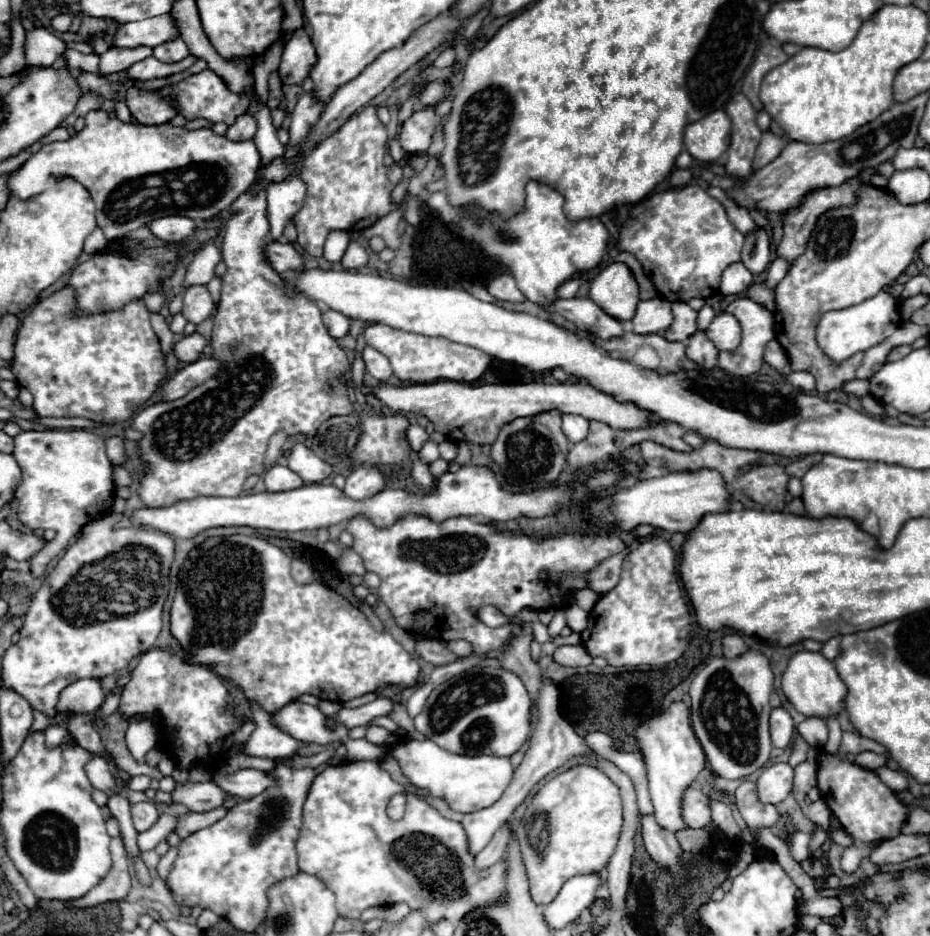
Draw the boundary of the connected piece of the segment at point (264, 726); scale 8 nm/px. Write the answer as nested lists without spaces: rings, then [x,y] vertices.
[[[253,701],[251,711],[253,711],[255,723],[257,723],[257,729],[253,731],[253,735],[247,741],[247,747],[243,751],[245,755],[281,759],[281,757],[297,755],[299,749],[305,745],[305,741],[299,741],[299,739],[295,739],[295,737],[285,735],[283,731],[279,731],[269,721],[269,713],[257,701]]]

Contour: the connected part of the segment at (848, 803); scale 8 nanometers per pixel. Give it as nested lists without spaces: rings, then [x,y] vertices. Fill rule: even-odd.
[[[843,733],[843,741],[839,747],[839,753],[835,755],[827,755],[821,753],[819,755],[819,791],[823,801],[829,805],[829,809],[833,811],[833,815],[841,821],[843,829],[847,833],[851,833],[851,837],[855,839],[855,843],[851,847],[845,849],[843,857],[841,857],[841,869],[845,873],[853,873],[859,865],[861,859],[865,859],[871,853],[869,843],[871,841],[883,841],[889,837],[895,837],[901,829],[901,825],[907,821],[909,815],[909,807],[903,805],[897,795],[885,785],[881,783],[881,779],[863,767],[857,767],[855,763],[847,763],[841,761],[841,755],[845,753],[861,753],[861,751],[877,751],[883,753],[885,747],[879,745],[873,739],[861,737],[861,735],[853,735],[853,733]]]

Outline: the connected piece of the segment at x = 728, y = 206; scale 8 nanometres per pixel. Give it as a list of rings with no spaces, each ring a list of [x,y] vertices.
[[[709,187],[707,189],[707,193],[711,195],[711,197],[715,197],[715,199],[719,199],[721,201],[721,205],[725,207],[725,211],[727,211],[727,217],[729,217],[729,221],[737,227],[737,229],[741,229],[741,233],[749,233],[749,231],[753,231],[753,229],[757,229],[757,225],[753,223],[753,219],[749,217],[749,211],[747,209],[743,209],[743,207],[739,207],[729,195],[727,195],[727,191],[725,189],[721,189],[721,187]]]

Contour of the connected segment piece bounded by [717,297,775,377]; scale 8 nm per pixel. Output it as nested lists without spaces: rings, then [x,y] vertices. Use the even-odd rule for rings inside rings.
[[[741,297],[737,301],[733,301],[729,305],[729,313],[737,317],[737,321],[741,323],[741,329],[743,329],[743,339],[741,339],[741,345],[737,347],[735,353],[725,353],[721,351],[719,353],[719,369],[723,369],[723,373],[731,375],[731,377],[749,377],[749,375],[755,375],[761,371],[761,365],[763,365],[763,351],[765,351],[765,345],[767,341],[771,341],[775,337],[775,331],[773,331],[773,313],[765,311],[759,303],[747,299],[747,297]]]

